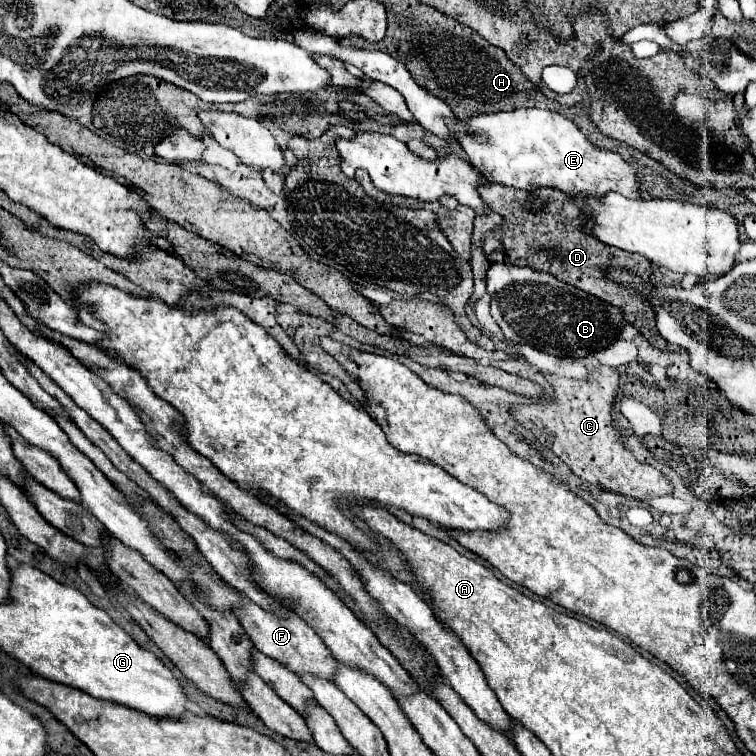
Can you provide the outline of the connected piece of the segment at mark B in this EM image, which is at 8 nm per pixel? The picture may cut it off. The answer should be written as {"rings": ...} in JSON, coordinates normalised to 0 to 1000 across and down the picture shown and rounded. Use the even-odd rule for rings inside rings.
{"rings":[[[671,347],[652,349],[644,360],[644,386],[649,389],[649,418],[657,423],[668,450],[700,455],[729,471],[774,474],[811,455],[824,434],[827,418],[808,402],[787,402],[776,386],[739,373],[724,360],[679,352]]]}

